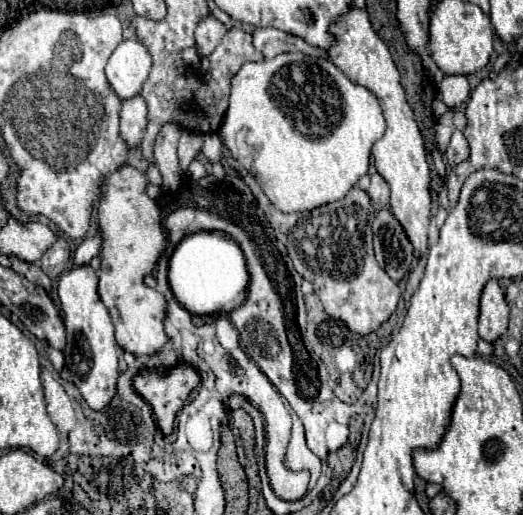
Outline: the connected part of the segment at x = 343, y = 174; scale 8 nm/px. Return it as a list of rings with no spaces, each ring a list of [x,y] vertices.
[[[294,52],[272,60],[246,62],[240,68],[232,78],[230,106],[224,114],[220,136],[232,156],[262,184],[264,194],[278,210],[300,212],[344,198],[368,172],[372,144],[384,130],[380,104],[368,88],[354,84],[332,60]]]

